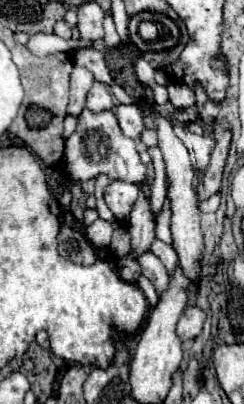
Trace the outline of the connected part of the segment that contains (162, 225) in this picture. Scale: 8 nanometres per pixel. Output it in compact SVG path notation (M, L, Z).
M166 196L164 200L164 206L162 210L156 214L156 238L166 242L168 246L172 246L172 232L170 232L170 216L172 216L172 210L170 210L170 198Z

